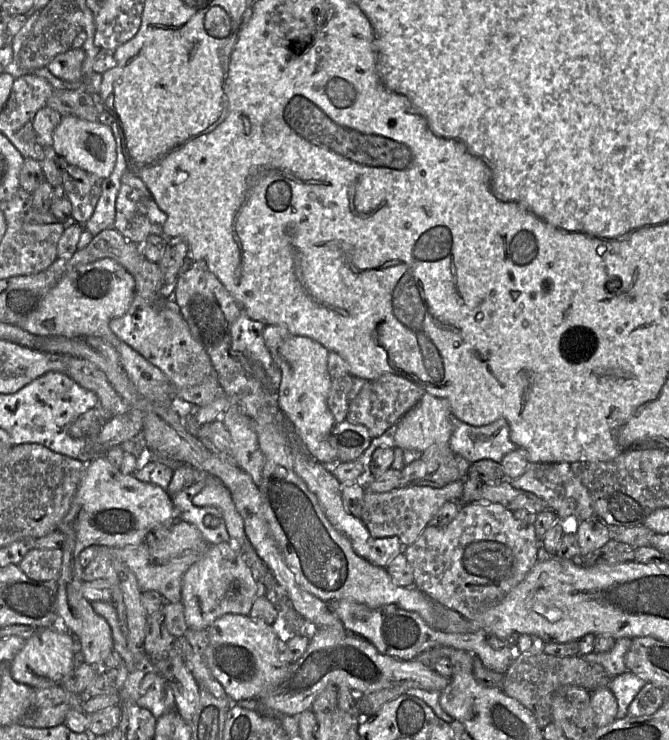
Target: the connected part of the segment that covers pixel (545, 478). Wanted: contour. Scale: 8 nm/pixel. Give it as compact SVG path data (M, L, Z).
M567 462L529 463L521 476L509 481L513 488L530 492L544 500L562 521L573 524L589 519L598 520L589 490L574 475Z

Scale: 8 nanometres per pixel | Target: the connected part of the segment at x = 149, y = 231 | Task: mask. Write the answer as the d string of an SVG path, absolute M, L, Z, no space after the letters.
M127 169L116 200L114 229L127 240L141 243L149 235L163 235L166 219L143 181Z

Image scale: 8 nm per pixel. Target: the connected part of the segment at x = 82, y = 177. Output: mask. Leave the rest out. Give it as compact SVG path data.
M58 156L65 197L72 205L72 222L84 225L92 216L101 195L102 180L96 175L71 165Z

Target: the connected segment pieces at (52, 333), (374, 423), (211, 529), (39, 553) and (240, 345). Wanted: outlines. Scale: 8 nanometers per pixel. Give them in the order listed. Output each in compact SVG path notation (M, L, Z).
M102 258L67 272L46 294L38 309L20 325L20 328L39 336L83 338L99 333L109 322L122 316L130 307L135 295L133 276L111 258Z
M385 374L366 382L359 394L349 404L346 420L365 426L373 439L382 435L390 427L397 425L425 393L427 392L421 387L402 376Z
M207 478L201 479L174 496L178 521L185 521L196 526L210 545L229 542L230 536L220 510L215 507L197 506L194 503L194 497L204 489L206 484Z
M32 548L18 564L19 568L35 581L57 581L62 570L63 550Z
M242 310L230 328L230 348L241 352L247 359L259 363L267 373L272 387L277 391L281 381L281 371L265 345L264 328L265 324L251 319Z

